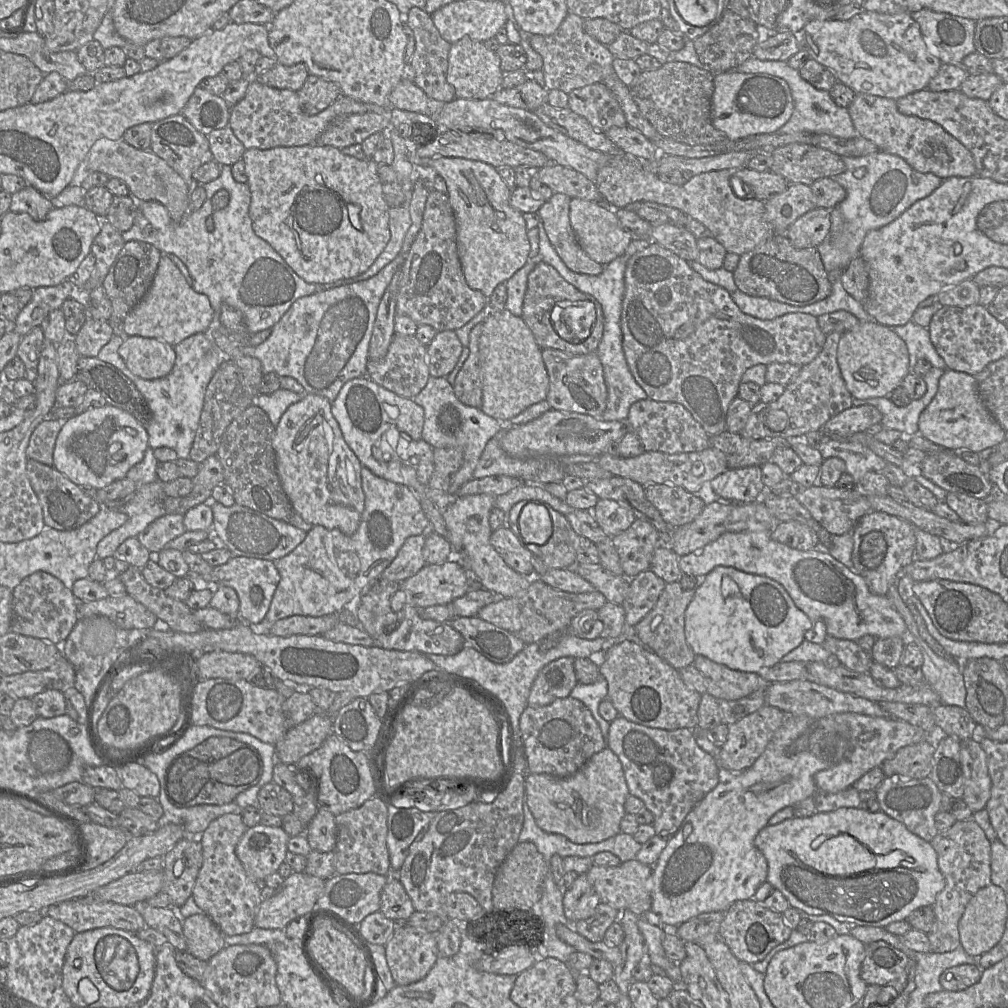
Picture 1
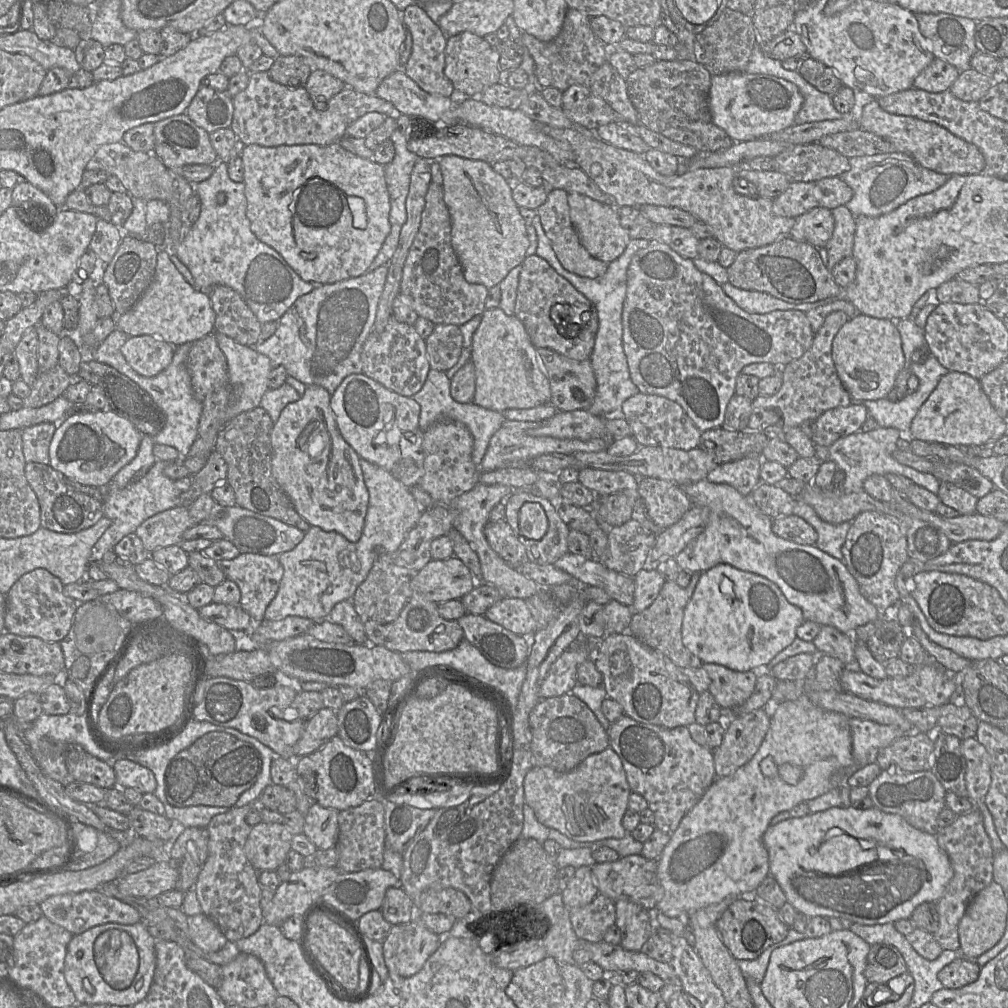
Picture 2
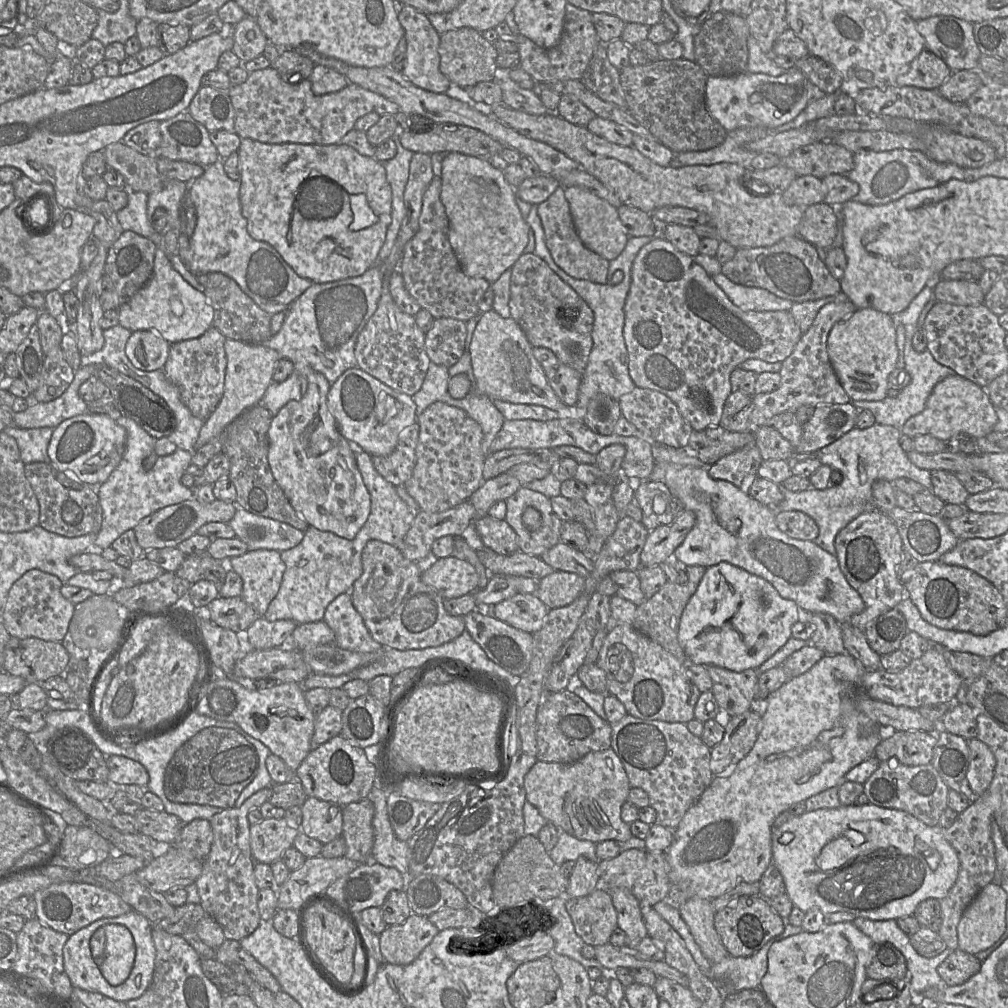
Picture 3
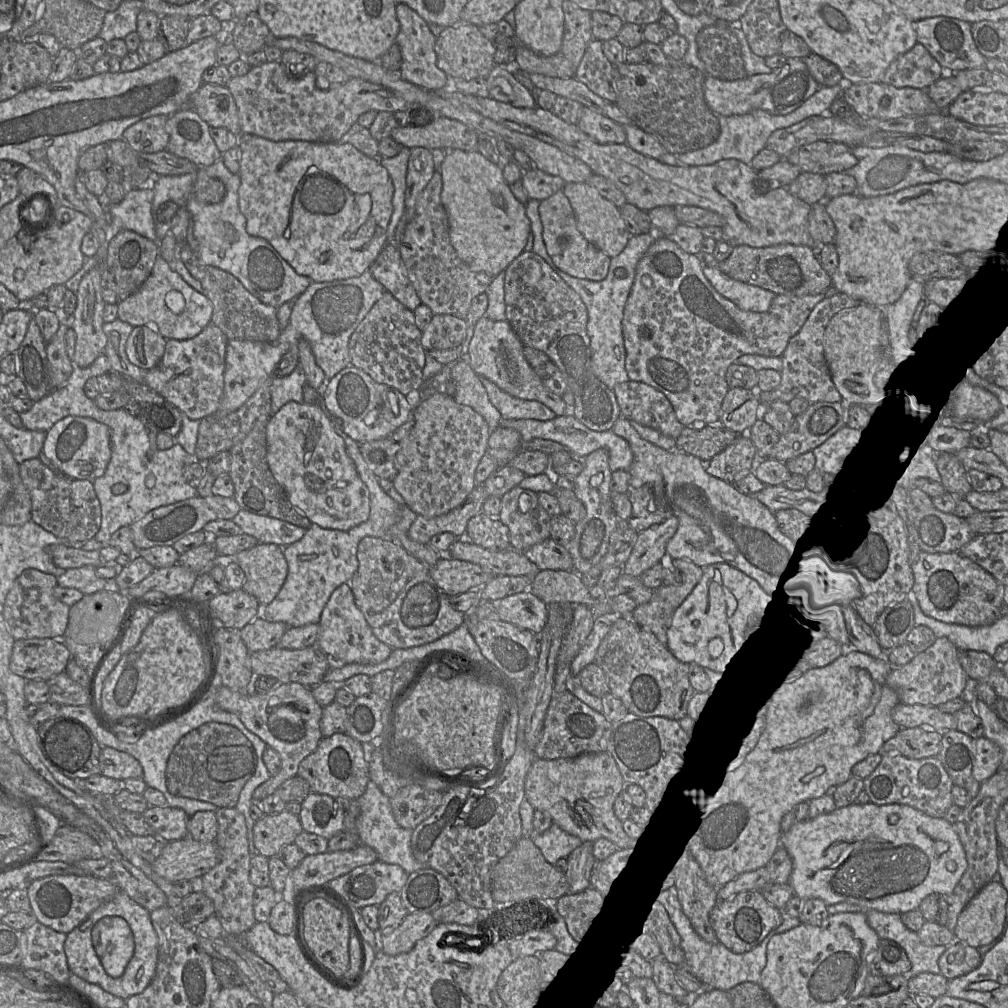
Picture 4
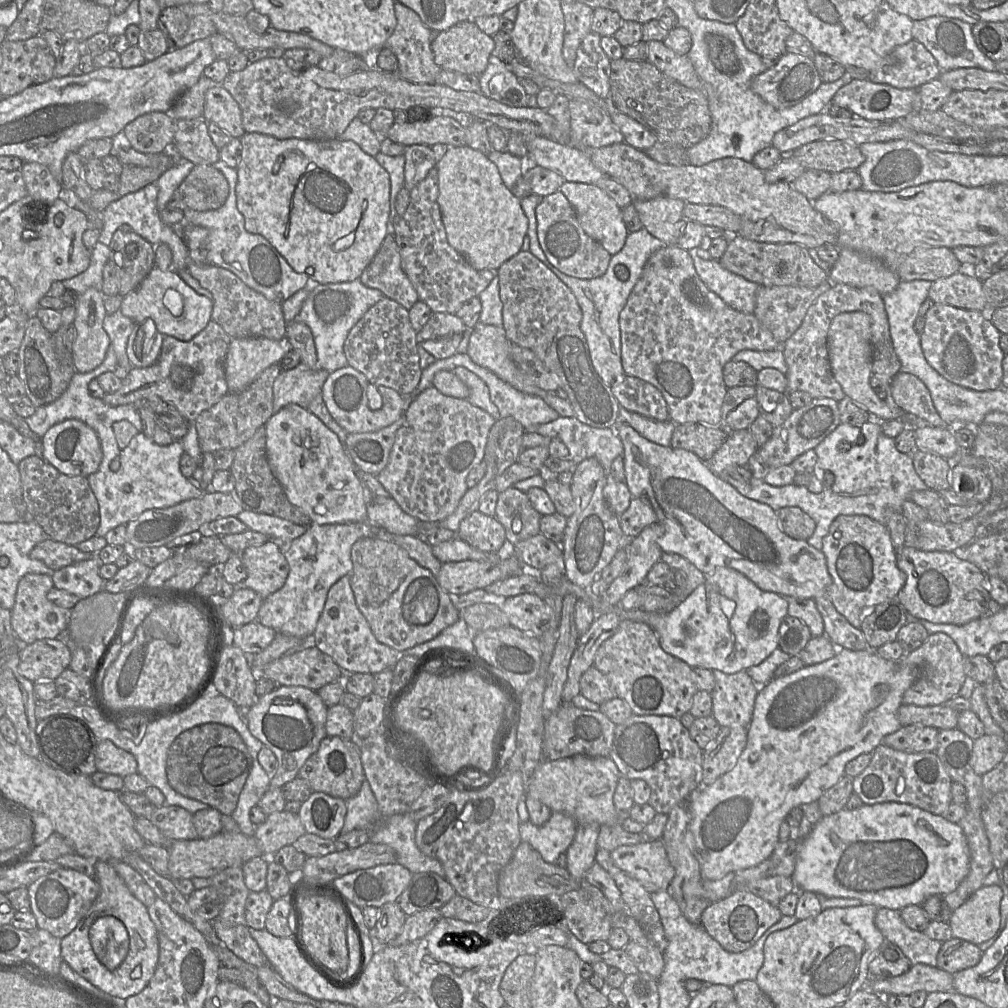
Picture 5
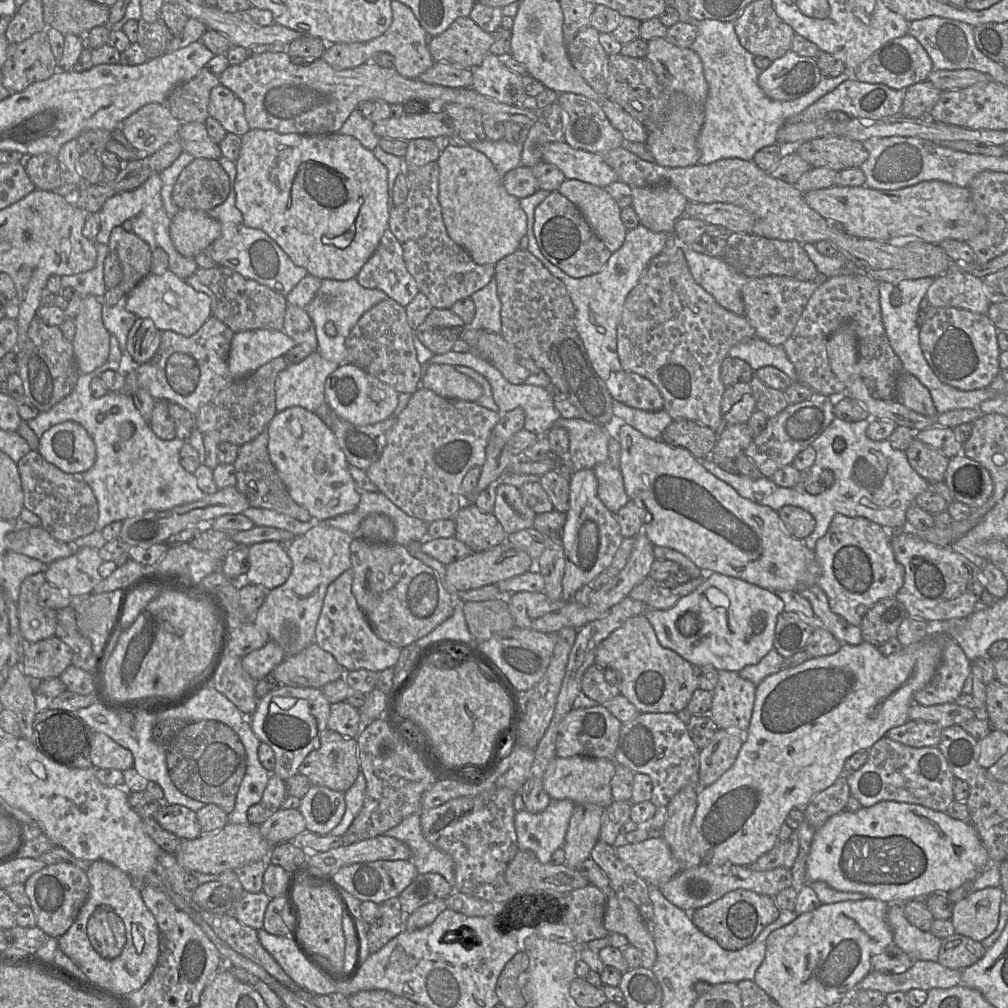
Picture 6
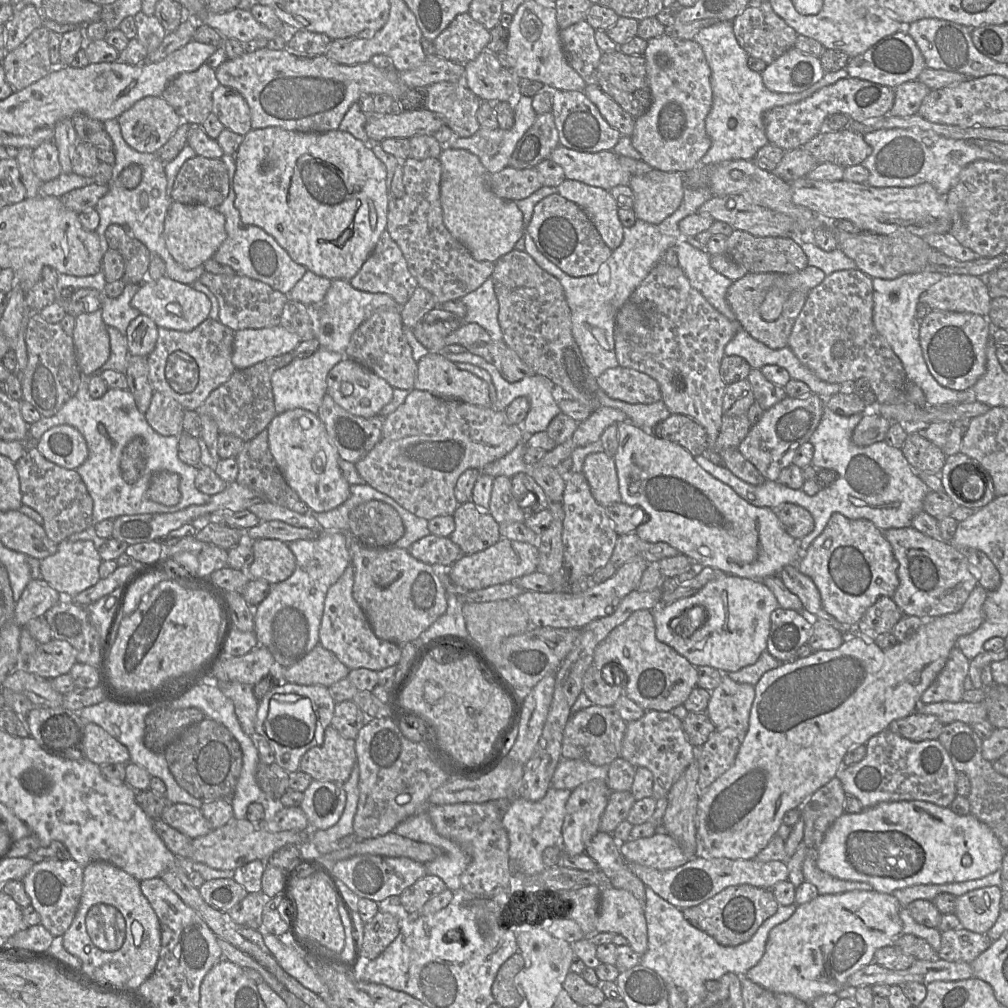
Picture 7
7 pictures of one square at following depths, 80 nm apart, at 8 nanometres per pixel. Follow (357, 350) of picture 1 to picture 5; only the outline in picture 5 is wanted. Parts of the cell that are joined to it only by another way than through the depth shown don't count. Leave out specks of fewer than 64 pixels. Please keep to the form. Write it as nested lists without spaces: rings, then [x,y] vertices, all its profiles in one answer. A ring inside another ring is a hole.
[[[359,279],[342,283],[311,284],[312,289],[293,321],[303,322],[311,329],[317,351],[318,368],[332,373],[348,365],[344,342],[350,330],[368,309],[385,296],[378,289],[366,287]]]

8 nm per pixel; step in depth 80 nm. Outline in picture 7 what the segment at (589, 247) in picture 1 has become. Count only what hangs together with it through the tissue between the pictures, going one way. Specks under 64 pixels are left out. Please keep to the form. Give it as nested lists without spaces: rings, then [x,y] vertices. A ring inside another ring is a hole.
[[[565,178],[557,187],[557,193],[577,204],[587,214],[610,249],[614,250],[621,245],[624,238],[624,226],[618,217],[619,206],[608,190]]]

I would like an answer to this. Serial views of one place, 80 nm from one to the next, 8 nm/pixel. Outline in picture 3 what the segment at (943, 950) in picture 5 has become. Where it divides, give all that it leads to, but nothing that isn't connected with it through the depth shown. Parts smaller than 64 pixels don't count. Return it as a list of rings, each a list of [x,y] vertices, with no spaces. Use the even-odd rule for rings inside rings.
[[[955,949],[938,966],[938,973],[947,986],[956,986],[978,973],[981,964],[975,955]]]

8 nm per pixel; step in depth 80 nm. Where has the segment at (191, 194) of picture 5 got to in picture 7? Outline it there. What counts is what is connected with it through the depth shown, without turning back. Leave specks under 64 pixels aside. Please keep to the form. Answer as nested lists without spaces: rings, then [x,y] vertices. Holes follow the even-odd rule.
[[[196,155],[184,162],[171,191],[171,199],[183,204],[215,208],[229,194],[228,170],[221,158]]]

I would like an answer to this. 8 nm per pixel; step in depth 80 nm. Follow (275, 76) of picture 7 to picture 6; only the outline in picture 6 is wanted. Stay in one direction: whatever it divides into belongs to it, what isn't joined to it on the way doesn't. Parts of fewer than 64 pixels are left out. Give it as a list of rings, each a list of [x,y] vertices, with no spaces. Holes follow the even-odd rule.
[[[265,52],[248,57],[237,65],[230,65],[219,75],[220,83],[235,93],[244,103],[245,117],[250,129],[274,130],[281,134],[300,135],[328,135],[338,133],[351,112],[363,101],[384,100],[389,104],[403,104],[403,102],[418,98],[431,103],[431,112],[442,112],[441,107],[446,103],[460,104],[477,110],[482,117],[491,117],[500,122],[511,121],[521,126],[532,127],[537,121],[537,112],[522,106],[511,106],[484,96],[470,88],[452,88],[436,84],[428,84],[419,79],[410,79],[402,76],[393,68],[384,68],[372,62],[358,67],[336,70],[323,58],[319,58],[308,65],[292,63],[287,52]]]

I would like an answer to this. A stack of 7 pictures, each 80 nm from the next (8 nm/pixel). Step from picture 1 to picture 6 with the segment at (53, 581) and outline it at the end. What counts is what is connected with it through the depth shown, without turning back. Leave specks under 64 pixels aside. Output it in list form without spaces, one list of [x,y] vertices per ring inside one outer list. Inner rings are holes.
[[[43,572],[24,579],[20,586],[17,611],[19,628],[26,643],[38,642],[55,636],[57,610],[39,605],[38,592],[45,583]]]

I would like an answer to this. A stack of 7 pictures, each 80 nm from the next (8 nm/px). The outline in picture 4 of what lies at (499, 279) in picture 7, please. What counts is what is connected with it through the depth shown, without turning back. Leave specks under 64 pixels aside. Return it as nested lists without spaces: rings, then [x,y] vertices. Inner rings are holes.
[[[522,252],[504,270],[504,292],[506,320],[524,346],[544,352],[559,368],[568,390],[573,393],[573,415],[585,426],[594,431],[613,428],[621,417],[621,410],[613,390],[609,389],[594,374],[591,366],[590,338],[587,334],[588,312],[580,296],[544,261],[538,254]]]

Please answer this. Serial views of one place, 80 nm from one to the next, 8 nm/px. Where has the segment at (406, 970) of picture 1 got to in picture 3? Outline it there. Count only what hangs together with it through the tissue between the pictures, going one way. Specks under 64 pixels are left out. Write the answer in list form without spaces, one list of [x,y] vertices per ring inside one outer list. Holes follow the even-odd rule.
[[[412,913],[402,924],[388,926],[379,935],[384,961],[394,965],[412,963],[438,932],[428,917]]]

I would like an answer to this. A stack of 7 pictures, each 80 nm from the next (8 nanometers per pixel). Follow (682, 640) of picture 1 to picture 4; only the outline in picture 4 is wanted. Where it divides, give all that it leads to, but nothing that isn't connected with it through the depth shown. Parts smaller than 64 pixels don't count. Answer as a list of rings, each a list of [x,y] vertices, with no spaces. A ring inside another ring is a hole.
[[[683,558],[670,561],[673,567],[683,573],[684,582],[677,585],[660,586],[653,590],[650,601],[638,605],[630,618],[637,625],[652,632],[665,646],[667,646],[667,631],[674,612],[699,583],[704,569]]]

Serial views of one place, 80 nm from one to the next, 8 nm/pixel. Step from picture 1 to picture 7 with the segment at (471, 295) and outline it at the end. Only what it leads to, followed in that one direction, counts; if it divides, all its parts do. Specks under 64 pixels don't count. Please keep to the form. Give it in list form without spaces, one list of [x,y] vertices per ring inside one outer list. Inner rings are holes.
[[[407,158],[403,162],[403,183],[405,194],[401,198],[388,195],[387,231],[400,247],[410,273],[416,278],[418,286],[427,289],[435,297],[437,304],[461,299],[476,290],[488,278],[492,277],[494,263],[475,260],[469,250],[448,231],[443,221],[441,206],[441,175],[442,167],[439,158],[417,160]]]

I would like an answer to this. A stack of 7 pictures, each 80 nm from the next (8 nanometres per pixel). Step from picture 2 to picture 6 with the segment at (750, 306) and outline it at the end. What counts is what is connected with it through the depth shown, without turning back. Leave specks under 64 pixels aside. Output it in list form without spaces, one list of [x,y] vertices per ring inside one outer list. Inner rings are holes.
[[[682,245],[690,272],[724,309],[744,316],[741,291],[748,278],[733,270],[722,257],[714,257],[694,251],[690,245]]]

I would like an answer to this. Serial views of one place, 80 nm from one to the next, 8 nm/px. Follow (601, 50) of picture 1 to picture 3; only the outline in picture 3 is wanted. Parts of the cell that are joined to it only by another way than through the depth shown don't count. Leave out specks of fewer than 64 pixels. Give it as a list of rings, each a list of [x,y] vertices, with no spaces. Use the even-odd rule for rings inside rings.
[[[569,2],[565,6],[563,31],[556,46],[543,48],[521,34],[514,36],[520,54],[519,67],[527,72],[537,84],[559,80],[580,80],[600,43],[592,21],[592,13]]]

